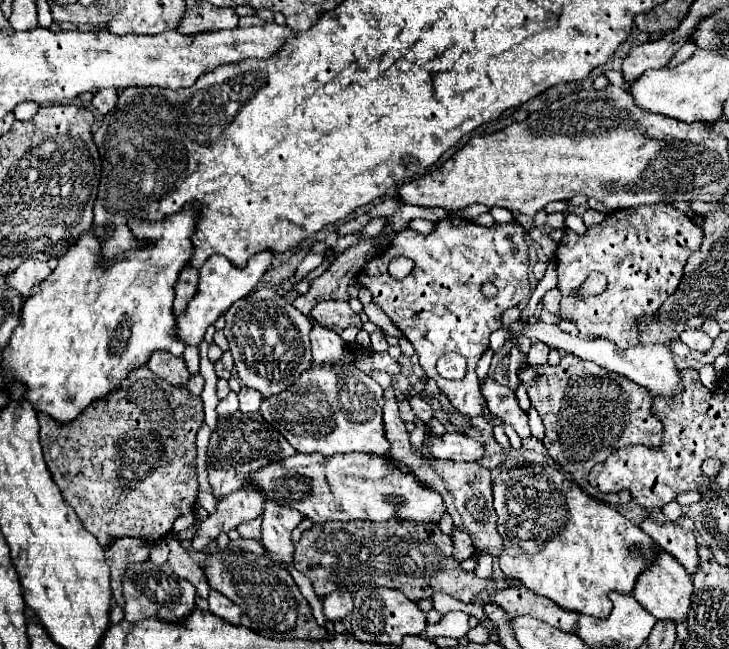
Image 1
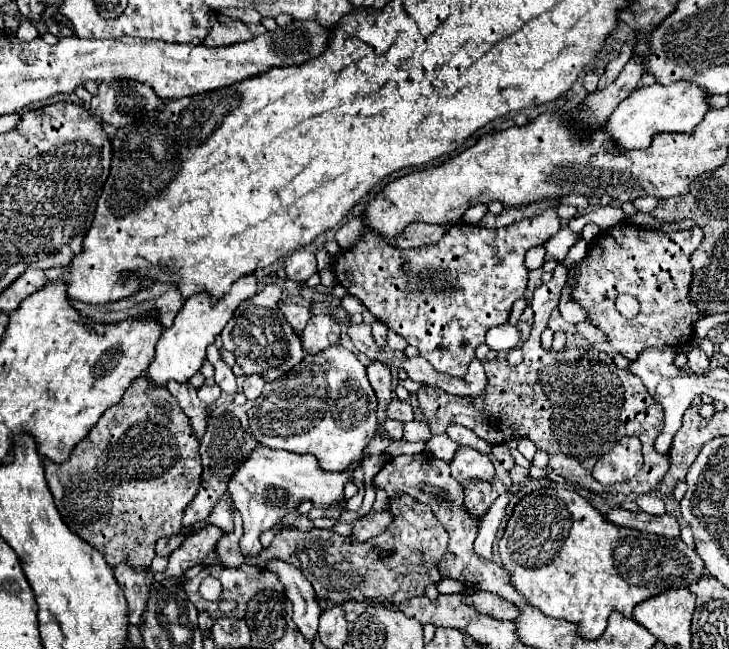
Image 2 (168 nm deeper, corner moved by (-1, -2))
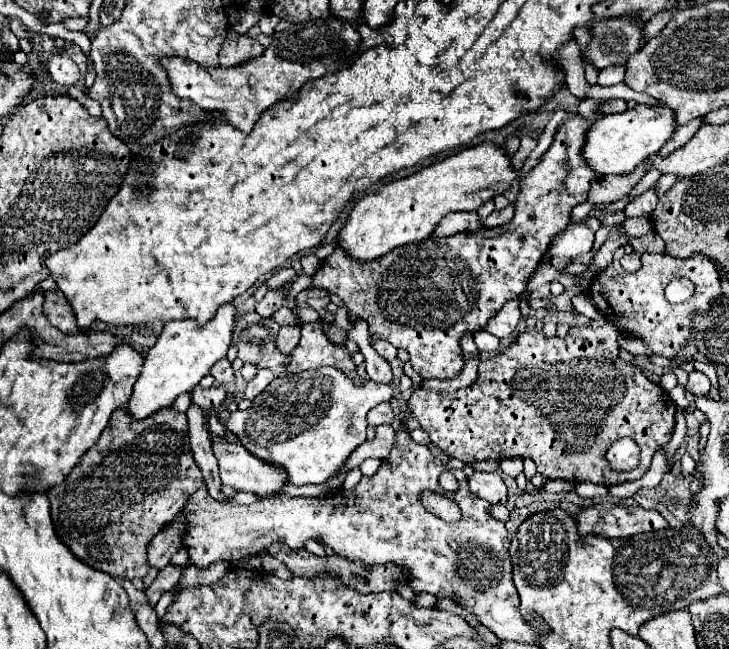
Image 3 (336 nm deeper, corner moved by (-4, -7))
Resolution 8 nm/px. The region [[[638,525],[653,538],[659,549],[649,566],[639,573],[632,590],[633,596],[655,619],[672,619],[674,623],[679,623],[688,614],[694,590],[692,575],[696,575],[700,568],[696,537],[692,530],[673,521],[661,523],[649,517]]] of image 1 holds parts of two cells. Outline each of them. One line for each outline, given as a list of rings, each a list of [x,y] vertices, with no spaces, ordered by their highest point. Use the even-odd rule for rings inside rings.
[[[650,517],[642,520],[638,525],[643,532],[653,538],[660,549],[667,550],[675,556],[689,574],[696,575],[700,568],[700,556],[692,530],[673,521],[661,523]]]
[[[658,549],[656,557],[644,571],[639,573],[633,596],[655,619],[672,619],[674,623],[685,620],[691,604],[691,595],[694,590],[692,574],[687,572],[675,556],[664,549]]]

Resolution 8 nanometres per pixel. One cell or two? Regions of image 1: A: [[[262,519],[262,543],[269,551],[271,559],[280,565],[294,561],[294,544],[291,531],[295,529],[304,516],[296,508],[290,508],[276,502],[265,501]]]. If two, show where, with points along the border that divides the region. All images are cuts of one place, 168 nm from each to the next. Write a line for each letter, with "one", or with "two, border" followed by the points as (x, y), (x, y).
A: one

